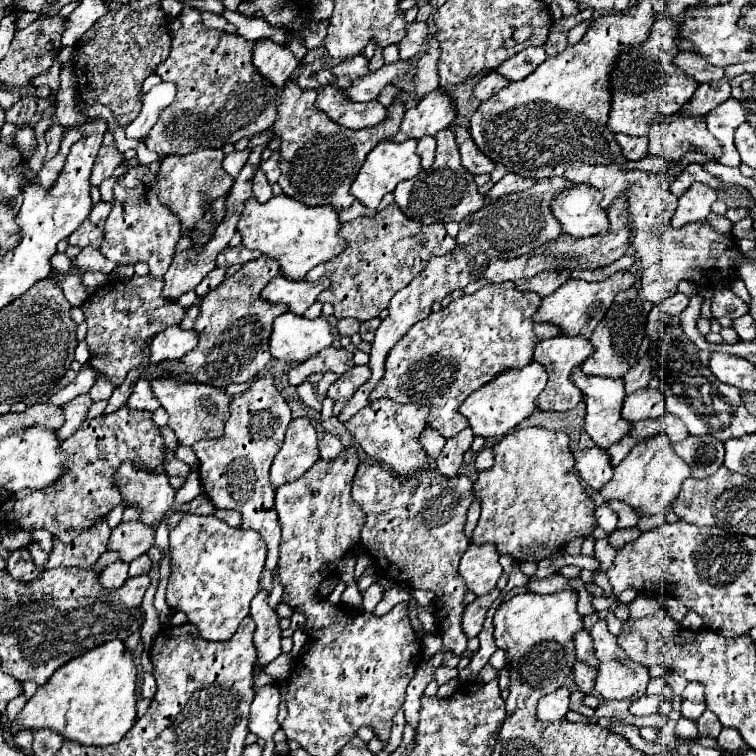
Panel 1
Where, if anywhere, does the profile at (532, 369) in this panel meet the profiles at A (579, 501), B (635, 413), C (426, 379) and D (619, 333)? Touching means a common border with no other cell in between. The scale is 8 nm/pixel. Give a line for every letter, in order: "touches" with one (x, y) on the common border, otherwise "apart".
A: touches (509, 430)
B: apart
C: touches (482, 385)
D: apart

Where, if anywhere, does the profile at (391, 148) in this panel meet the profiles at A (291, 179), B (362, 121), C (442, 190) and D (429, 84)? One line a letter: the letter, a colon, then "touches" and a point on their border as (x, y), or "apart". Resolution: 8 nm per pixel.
A: touches (361, 166)
B: apart
C: touches (406, 179)
D: apart

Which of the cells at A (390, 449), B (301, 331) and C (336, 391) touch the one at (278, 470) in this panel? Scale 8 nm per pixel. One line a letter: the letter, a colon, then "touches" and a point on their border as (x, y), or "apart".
A: apart
B: apart
C: apart

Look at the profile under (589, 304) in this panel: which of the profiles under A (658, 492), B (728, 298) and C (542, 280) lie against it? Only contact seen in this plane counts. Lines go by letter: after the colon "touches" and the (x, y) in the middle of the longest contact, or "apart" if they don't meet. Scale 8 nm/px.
A: apart
B: apart
C: touches (556, 289)

